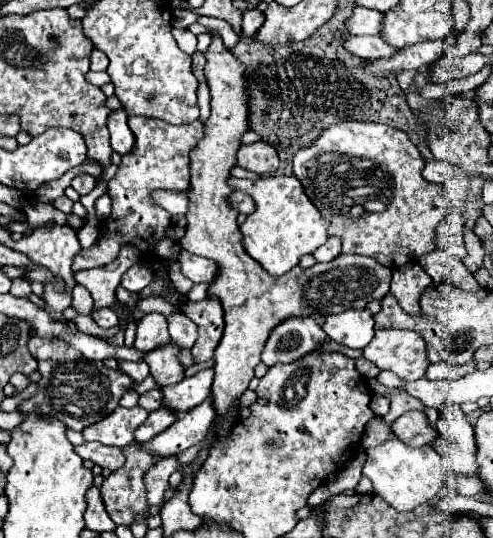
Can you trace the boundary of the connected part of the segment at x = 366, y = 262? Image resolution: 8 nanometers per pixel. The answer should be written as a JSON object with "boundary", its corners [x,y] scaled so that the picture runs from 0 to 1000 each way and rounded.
{"boundary":[[[430,59],[430,78],[414,104],[414,141],[426,160],[430,190],[426,216],[414,227],[414,253],[385,283],[385,387],[377,398],[377,435],[369,439],[365,457],[389,472],[434,483],[446,498],[442,517],[426,528],[422,539],[426,550],[438,550],[450,561],[458,591],[454,625],[434,654],[438,710],[430,717],[430,732],[438,732],[438,781],[446,781],[471,755],[479,755],[479,743],[503,721],[503,710],[515,699],[515,680],[527,673],[527,654],[556,602],[568,602],[588,587],[633,587],[633,569],[637,591],[645,591],[649,580],[686,584],[710,569],[738,572],[755,558],[775,558],[791,543],[795,498],[763,491],[763,483],[746,476],[690,472],[665,491],[637,491],[633,498],[596,494],[572,513],[548,513],[519,483],[499,472],[487,450],[491,435],[479,416],[483,390],[475,390],[462,372],[471,349],[458,342],[467,331],[467,312],[479,309],[487,257],[507,242],[503,186],[495,164],[499,123],[475,108],[475,100],[454,86],[450,71],[438,59]]]}

